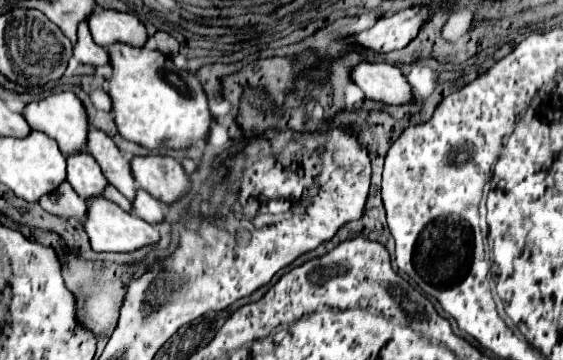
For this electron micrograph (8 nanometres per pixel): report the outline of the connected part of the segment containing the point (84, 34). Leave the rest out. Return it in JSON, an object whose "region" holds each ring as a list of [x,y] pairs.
{"region":[[[84,23],[78,29],[80,31],[78,31],[78,43],[74,45],[74,57],[80,63],[88,63],[92,67],[110,67],[110,63],[108,63],[108,51],[94,43],[94,39],[90,35],[88,23]]]}

